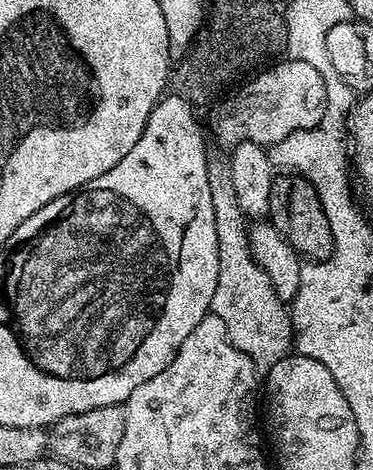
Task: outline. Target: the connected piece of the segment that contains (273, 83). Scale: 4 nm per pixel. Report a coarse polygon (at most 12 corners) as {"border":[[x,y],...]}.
{"border":[[284,58],[212,112],[210,136],[271,146],[324,116],[322,74]]}

